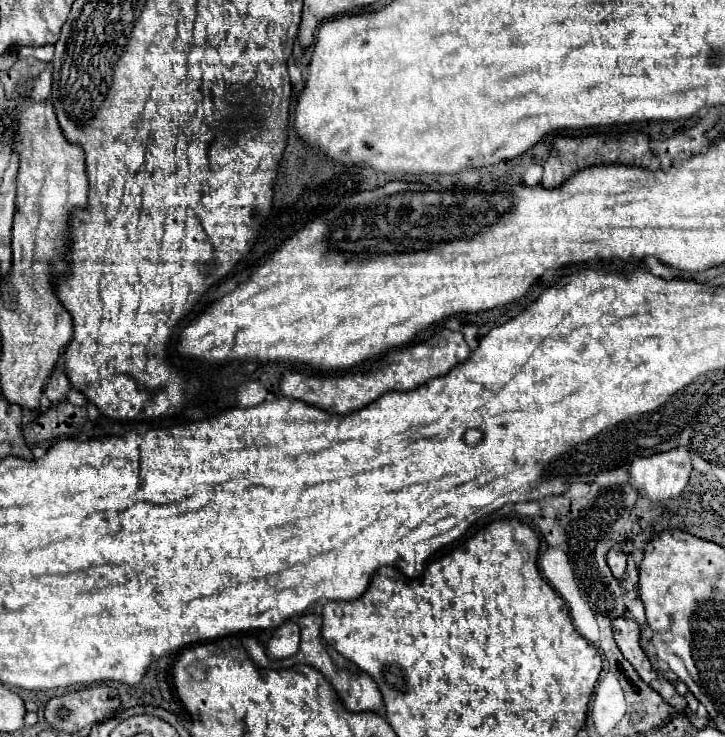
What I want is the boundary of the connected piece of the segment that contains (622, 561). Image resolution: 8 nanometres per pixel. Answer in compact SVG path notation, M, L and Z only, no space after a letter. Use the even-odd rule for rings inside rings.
M612 546L608 550L608 556L606 558L608 558L608 566L610 566L614 578L622 578L624 570L626 570L626 556L624 556L622 548L620 546Z

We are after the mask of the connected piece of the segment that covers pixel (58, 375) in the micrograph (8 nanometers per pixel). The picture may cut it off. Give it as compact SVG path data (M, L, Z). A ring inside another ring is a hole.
M56 368L56 370L52 372L52 376L50 376L48 384L46 384L46 398L50 400L50 404L52 404L52 406L58 406L60 402L64 402L64 400L66 400L68 390L70 390L68 376L66 376L60 368Z

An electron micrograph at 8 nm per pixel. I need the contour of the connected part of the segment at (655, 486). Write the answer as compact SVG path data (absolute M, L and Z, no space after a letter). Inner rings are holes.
M680 446L670 452L636 458L630 468L630 484L644 492L652 502L668 502L682 494L690 472L690 454Z

